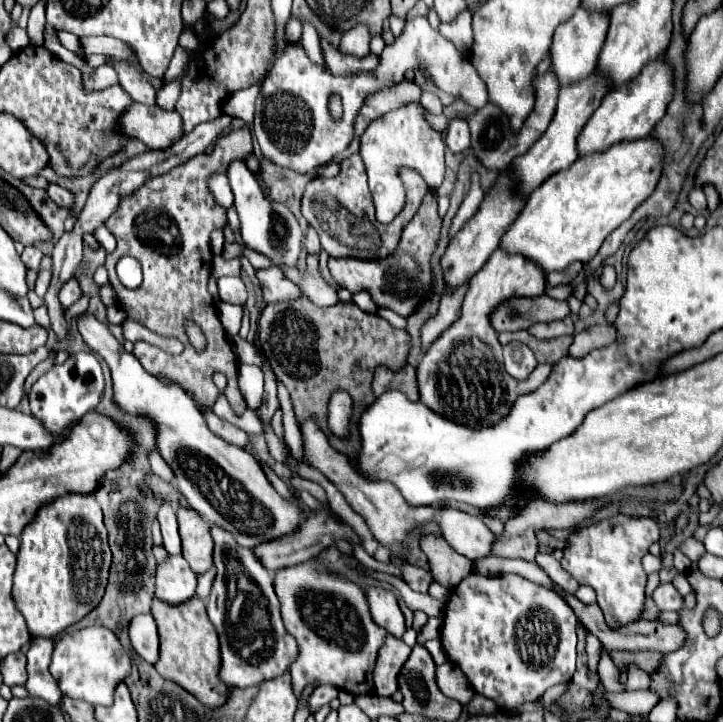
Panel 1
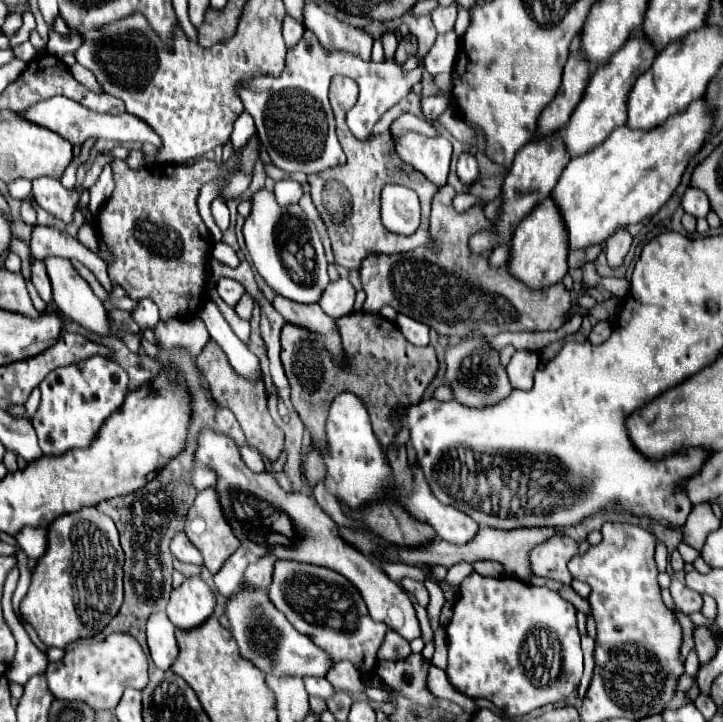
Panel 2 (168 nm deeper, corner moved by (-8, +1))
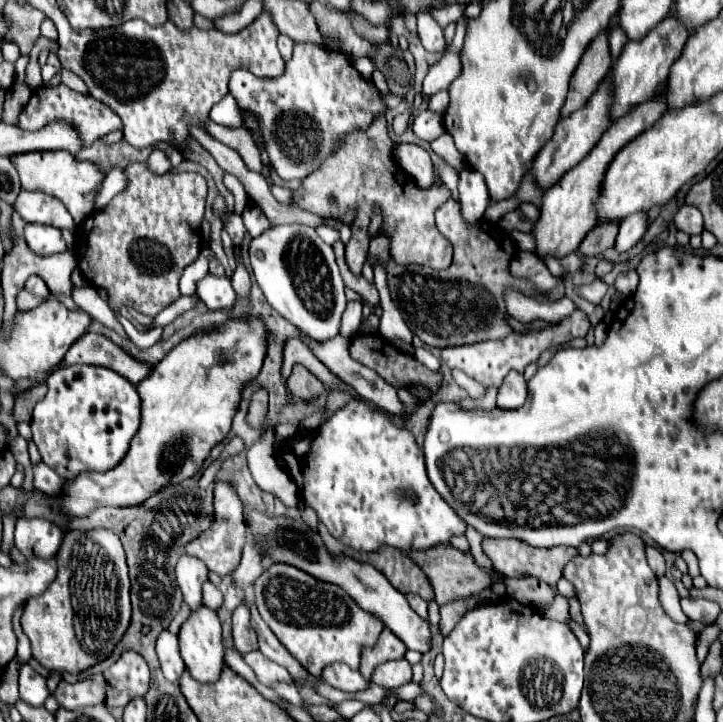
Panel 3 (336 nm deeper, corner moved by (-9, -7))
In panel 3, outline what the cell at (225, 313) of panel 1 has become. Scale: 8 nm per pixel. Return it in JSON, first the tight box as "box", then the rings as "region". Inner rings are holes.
{"box":[231,246,251,296],"region":[[[235,246],[235,262],[237,262],[237,268],[235,268],[235,274],[231,278],[231,284],[233,284],[233,288],[237,290],[239,296],[247,296],[249,288],[251,288],[251,280],[249,280],[249,274],[247,274],[243,262],[241,262],[239,246]]]}

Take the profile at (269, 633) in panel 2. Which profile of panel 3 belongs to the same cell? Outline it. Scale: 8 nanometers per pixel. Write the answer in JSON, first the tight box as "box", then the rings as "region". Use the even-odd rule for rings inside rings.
{"box":[321,662,369,692],"region":[[[339,662],[333,666],[327,666],[321,678],[327,680],[331,686],[345,692],[361,692],[361,690],[367,690],[369,686],[369,680],[365,680],[357,670],[351,670],[349,666]]]}

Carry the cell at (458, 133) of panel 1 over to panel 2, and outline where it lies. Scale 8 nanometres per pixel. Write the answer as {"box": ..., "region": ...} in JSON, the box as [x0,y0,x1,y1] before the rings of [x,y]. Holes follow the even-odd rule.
{"box":[458,152,478,184],"region":[[[462,152],[458,158],[458,176],[464,184],[470,184],[474,180],[478,180],[478,164],[474,154],[470,152]]]}

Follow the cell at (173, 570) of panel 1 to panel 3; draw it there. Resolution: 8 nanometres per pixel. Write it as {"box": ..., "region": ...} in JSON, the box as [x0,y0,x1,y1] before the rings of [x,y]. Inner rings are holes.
{"box":[179,606,223,684],"region":[[[201,606],[195,610],[189,620],[183,624],[179,632],[179,646],[181,646],[181,658],[185,662],[185,668],[189,674],[203,684],[213,684],[219,680],[219,674],[223,670],[223,642],[221,642],[221,622],[213,610],[207,606]]]}

